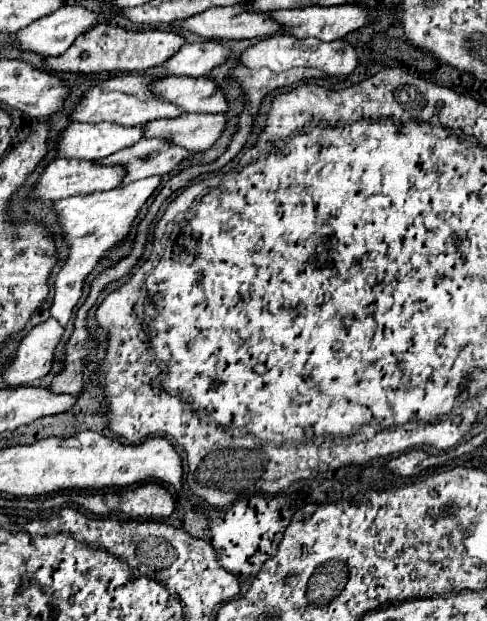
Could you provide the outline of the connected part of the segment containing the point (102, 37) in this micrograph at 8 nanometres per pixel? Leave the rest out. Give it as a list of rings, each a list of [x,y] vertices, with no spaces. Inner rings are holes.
[[[98,24],[88,34],[80,36],[62,56],[46,58],[46,68],[56,72],[112,72],[112,70],[124,70],[124,72],[146,72],[148,68],[154,68],[158,64],[164,64],[186,40],[174,32],[168,30],[146,30],[146,32],[132,32],[124,30],[116,24]]]

